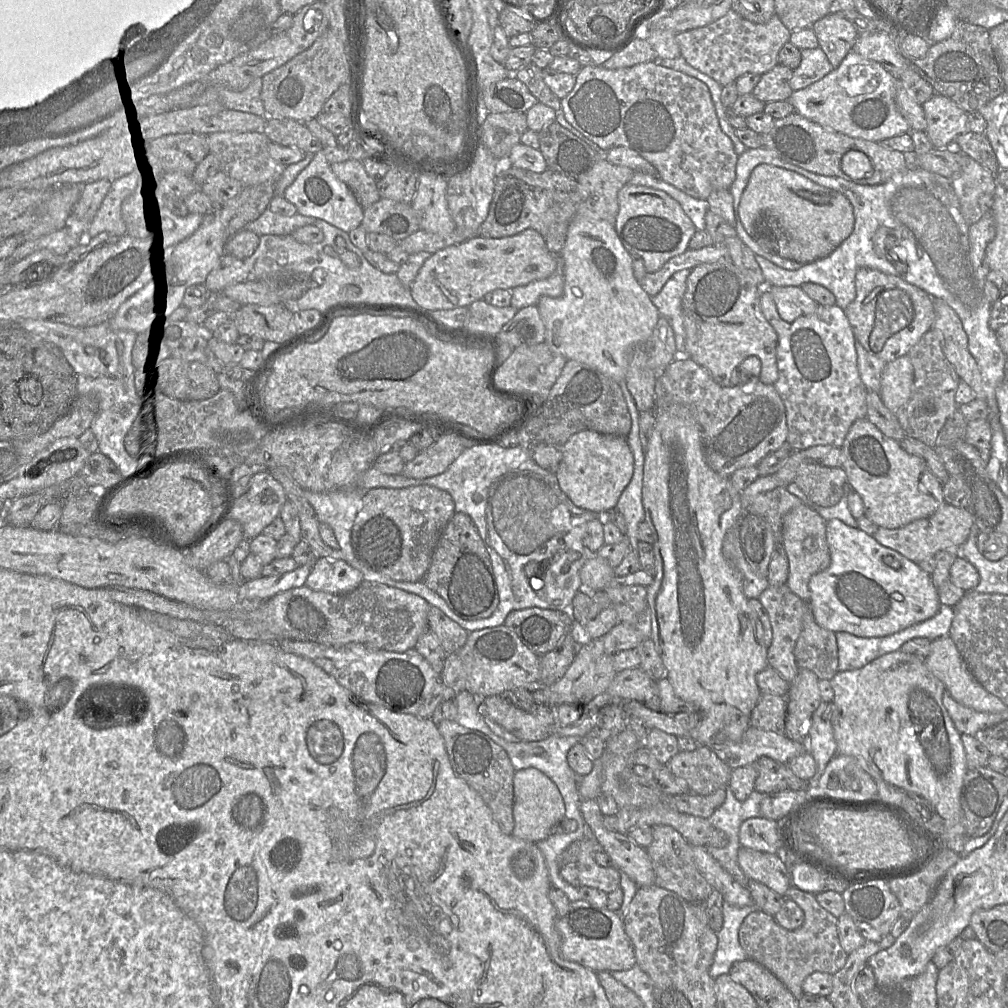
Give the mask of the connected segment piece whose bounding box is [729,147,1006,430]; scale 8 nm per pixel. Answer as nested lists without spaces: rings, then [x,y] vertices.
[[[767,148],[746,149],[739,155],[736,163],[735,180],[729,188],[733,196],[733,211],[735,216],[735,225],[743,225],[738,207],[741,195],[746,188],[751,172],[759,164],[770,164],[789,171],[796,172],[814,183],[833,189],[845,195],[850,201],[854,212],[854,229],[851,235],[840,244],[840,246],[829,256],[818,259],[812,263],[804,264],[797,270],[787,270],[781,268],[769,260],[755,254],[755,260],[758,263],[766,286],[800,286],[807,282],[817,283],[830,290],[835,298],[836,305],[845,309],[856,297],[855,275],[861,267],[871,268],[881,271],[885,274],[899,276],[894,262],[905,263],[908,271],[899,276],[906,282],[913,284],[932,298],[944,300],[959,316],[964,331],[968,337],[968,348],[971,355],[976,360],[981,372],[983,387],[988,405],[988,422],[991,430],[996,430],[996,421],[1000,421],[1000,410],[996,398],[996,388],[1005,381],[1004,365],[1006,354],[1002,351],[996,333],[989,326],[992,304],[988,301],[984,293],[985,281],[979,281],[975,278],[974,270],[970,261],[970,226],[965,222],[959,200],[954,192],[952,181],[949,178],[939,174],[929,172],[918,167],[911,166],[908,170],[894,175],[888,181],[878,185],[861,185],[842,179],[840,177],[822,176],[809,172],[803,168],[783,161],[779,156]]]

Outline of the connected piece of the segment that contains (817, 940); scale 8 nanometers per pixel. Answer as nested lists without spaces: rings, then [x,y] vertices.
[[[791,886],[785,897],[793,900],[804,912],[804,922],[799,928],[784,929],[773,916],[756,909],[743,920],[738,938],[748,959],[769,970],[799,1000],[804,994],[802,984],[808,975],[813,972],[834,975],[844,967],[848,954],[839,941],[838,919],[822,908],[813,894]]]

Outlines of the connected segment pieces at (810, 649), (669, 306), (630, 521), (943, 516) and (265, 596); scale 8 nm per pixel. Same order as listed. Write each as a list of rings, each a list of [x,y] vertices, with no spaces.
[[[808,603],[794,654],[798,667],[813,671],[819,680],[830,681],[839,671],[836,634],[817,624]]]
[[[691,269],[675,272],[665,283],[661,291],[651,297],[660,317],[666,318],[674,331],[676,349],[679,355],[686,355],[686,331],[682,313],[682,298],[686,291],[686,281]]]
[[[625,379],[618,382],[618,384],[622,390],[632,421],[627,442],[634,457],[634,472],[630,483],[622,492],[614,510],[619,511],[624,516],[627,523],[627,533],[625,536],[630,541],[631,549],[638,551],[638,543],[640,541],[638,537],[638,526],[641,522],[645,521],[645,512],[642,503],[645,453],[642,449],[639,436],[640,412],[627,388]]]
[[[944,502],[932,515],[915,520],[897,529],[880,527],[866,516],[856,519],[858,528],[885,547],[889,547],[914,563],[934,557],[936,553],[951,547],[961,548],[967,540],[973,526],[973,517],[966,508],[957,508]]]
[[[312,565],[298,566],[291,572],[274,576],[261,576],[244,581],[239,587],[239,599],[249,601],[266,601],[278,593],[286,592],[305,585],[312,571]]]

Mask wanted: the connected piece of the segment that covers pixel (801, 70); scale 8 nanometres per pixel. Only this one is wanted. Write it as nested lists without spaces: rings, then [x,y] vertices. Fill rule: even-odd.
[[[820,47],[800,49],[801,63],[793,70],[790,87],[793,91],[804,89],[829,74],[833,67]]]

